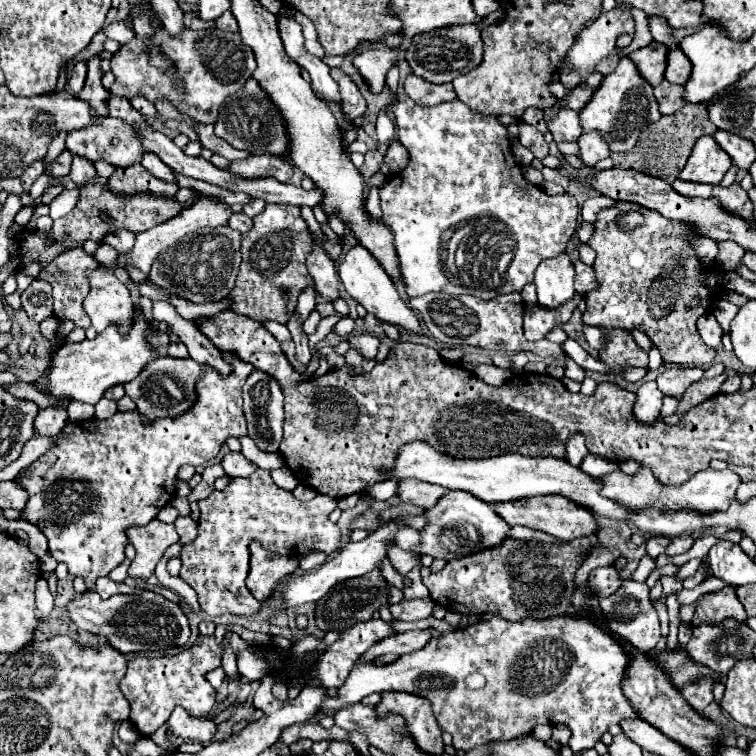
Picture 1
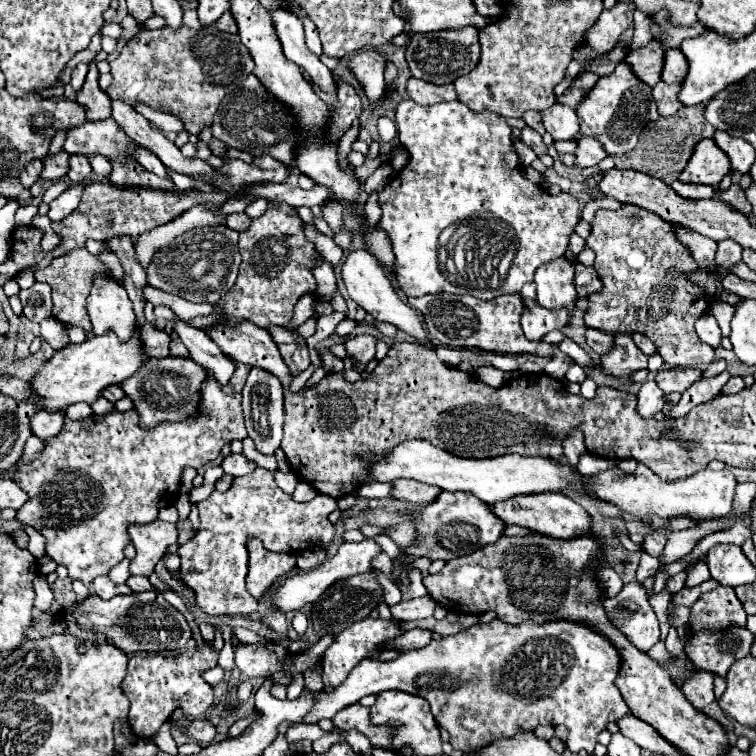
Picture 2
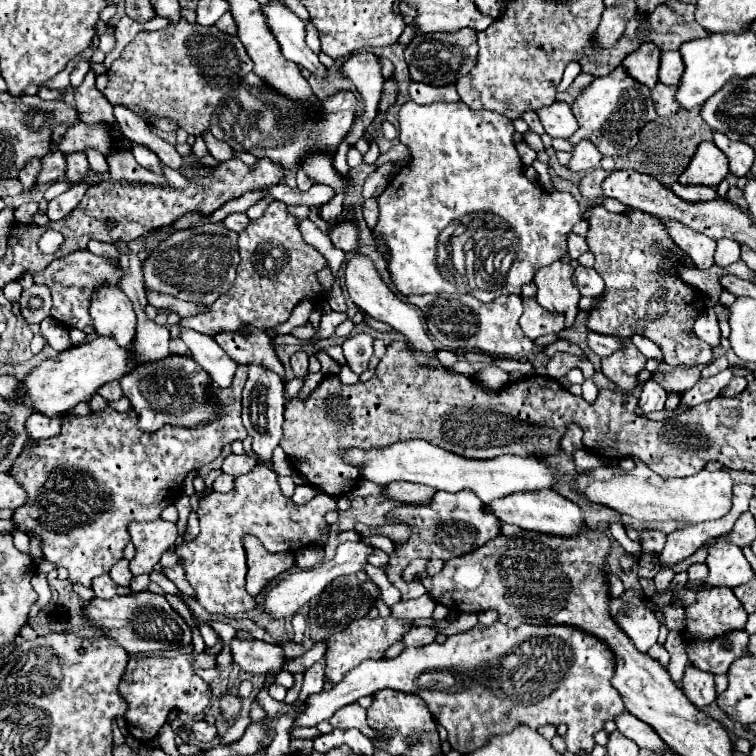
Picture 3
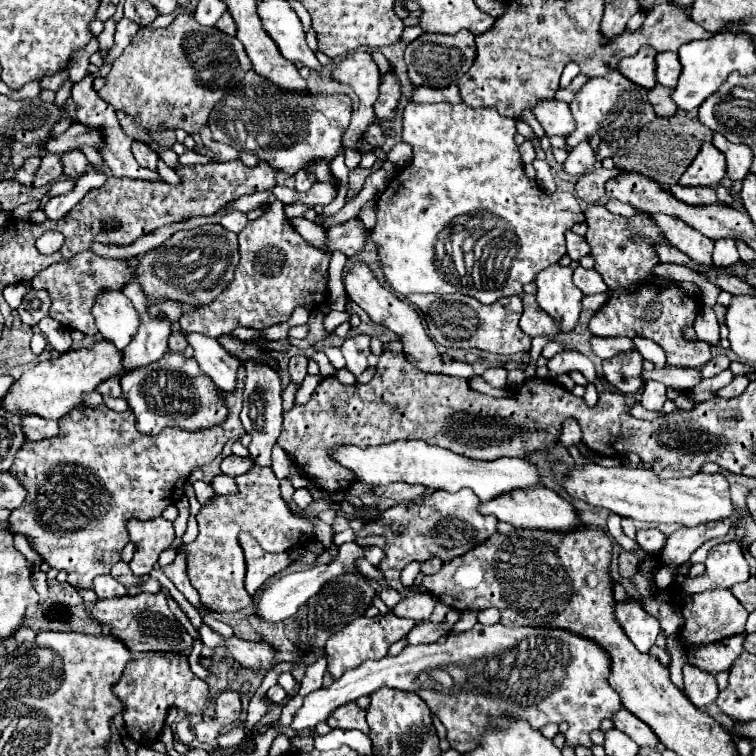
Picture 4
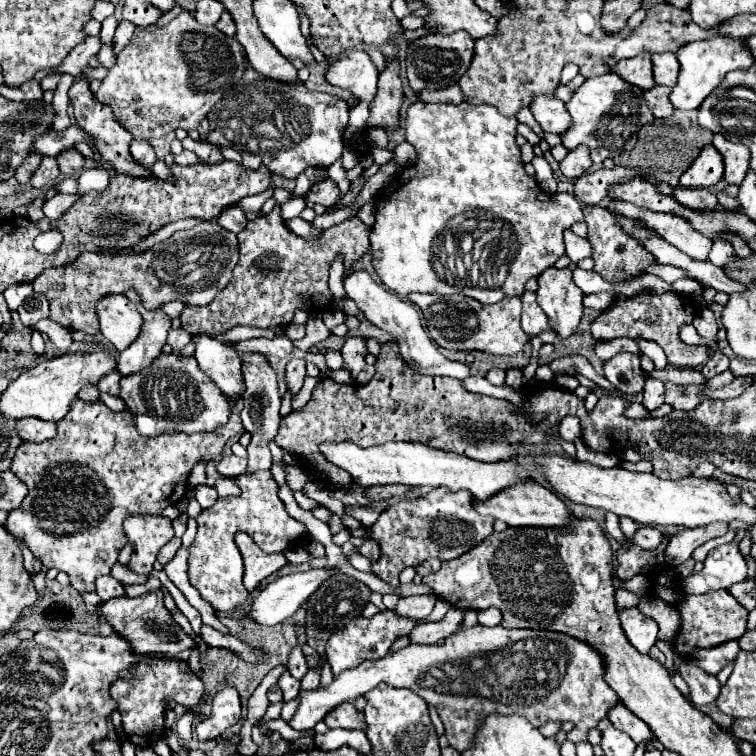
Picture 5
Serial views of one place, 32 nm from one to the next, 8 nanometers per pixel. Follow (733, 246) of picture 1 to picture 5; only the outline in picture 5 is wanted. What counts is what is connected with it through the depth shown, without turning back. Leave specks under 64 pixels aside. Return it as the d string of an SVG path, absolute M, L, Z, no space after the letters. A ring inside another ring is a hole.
M714 240L712 248L710 248L710 254L708 254L708 260L714 264L714 266L724 266L726 262L730 262L730 258L734 258L734 248L728 240Z

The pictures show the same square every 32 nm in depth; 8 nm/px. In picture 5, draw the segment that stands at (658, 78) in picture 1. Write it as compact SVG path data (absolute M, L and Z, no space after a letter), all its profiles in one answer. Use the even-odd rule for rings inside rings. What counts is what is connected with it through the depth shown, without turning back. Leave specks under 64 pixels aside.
M642 52L636 58L626 58L620 60L612 72L616 72L620 78L624 78L628 84L634 84L642 90L650 90L654 86L654 78L652 78L652 54Z

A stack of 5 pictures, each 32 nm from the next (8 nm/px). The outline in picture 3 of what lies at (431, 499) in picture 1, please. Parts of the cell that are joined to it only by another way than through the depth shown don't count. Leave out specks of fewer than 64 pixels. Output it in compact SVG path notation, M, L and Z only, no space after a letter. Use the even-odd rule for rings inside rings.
M392 482L390 486L384 488L384 496L396 502L404 502L404 504L420 504L424 500L430 500L432 494L436 490L430 486L422 486L422 484L412 484L412 482Z

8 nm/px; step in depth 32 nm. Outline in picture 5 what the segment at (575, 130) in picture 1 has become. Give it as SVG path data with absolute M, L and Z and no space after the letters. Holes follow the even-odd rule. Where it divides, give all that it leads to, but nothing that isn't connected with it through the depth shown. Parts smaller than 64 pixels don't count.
M534 96L530 112L534 114L536 122L542 126L544 132L562 134L572 124L572 118L568 116L564 102L558 100L556 96Z

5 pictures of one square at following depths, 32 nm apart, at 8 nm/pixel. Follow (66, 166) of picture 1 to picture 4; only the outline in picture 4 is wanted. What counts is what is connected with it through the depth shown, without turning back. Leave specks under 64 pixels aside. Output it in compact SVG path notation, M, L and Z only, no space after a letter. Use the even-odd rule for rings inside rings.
M46 154L42 156L42 164L32 180L32 186L40 188L40 186L48 186L56 180L62 178L62 162L60 162L60 156L56 154Z

